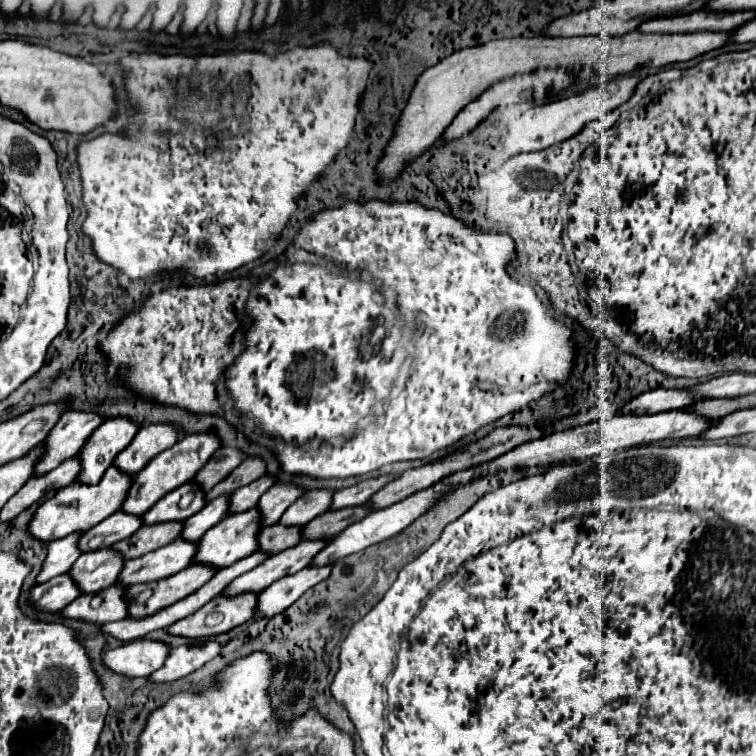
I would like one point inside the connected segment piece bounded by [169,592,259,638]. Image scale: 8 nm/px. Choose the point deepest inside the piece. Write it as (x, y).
(221, 614)

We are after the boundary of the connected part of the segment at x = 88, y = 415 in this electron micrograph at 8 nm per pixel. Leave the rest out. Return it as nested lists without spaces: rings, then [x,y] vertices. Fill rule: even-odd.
[[[69,410],[59,420],[59,424],[51,430],[47,440],[43,442],[47,448],[47,456],[43,456],[43,464],[35,468],[35,474],[49,472],[55,468],[55,464],[63,462],[65,458],[77,456],[79,450],[85,446],[89,436],[103,424],[105,418],[97,412],[81,412],[81,410]]]

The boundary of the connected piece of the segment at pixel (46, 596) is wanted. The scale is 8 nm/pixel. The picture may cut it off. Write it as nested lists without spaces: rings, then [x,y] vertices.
[[[61,574],[51,578],[49,582],[37,584],[31,592],[31,600],[37,608],[47,610],[47,612],[59,612],[71,600],[75,600],[81,594],[81,588],[69,574]]]

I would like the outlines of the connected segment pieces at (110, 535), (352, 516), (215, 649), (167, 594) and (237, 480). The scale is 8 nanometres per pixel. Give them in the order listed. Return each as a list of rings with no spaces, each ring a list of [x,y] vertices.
[[[119,510],[119,512],[111,514],[107,520],[99,522],[95,528],[83,532],[83,536],[81,536],[81,548],[85,550],[89,540],[95,538],[95,536],[103,536],[103,546],[113,546],[115,542],[125,540],[127,536],[137,532],[141,526],[143,526],[143,516]]]
[[[359,504],[359,506],[349,506],[341,510],[327,510],[321,516],[313,518],[307,526],[303,526],[303,538],[315,540],[315,538],[325,538],[331,540],[339,532],[343,532],[347,526],[363,520],[373,508],[367,508],[369,504]]]
[[[203,640],[203,642],[193,642],[193,644],[183,644],[179,648],[175,648],[169,656],[169,660],[165,660],[165,664],[153,672],[149,678],[155,682],[171,682],[171,680],[179,680],[191,672],[195,672],[197,668],[201,668],[205,662],[213,660],[219,652],[221,652],[221,644],[217,640]]]
[[[191,564],[185,570],[157,580],[157,582],[149,582],[147,588],[151,588],[151,598],[145,604],[131,604],[131,616],[149,616],[165,606],[175,604],[177,600],[193,594],[195,590],[199,590],[205,582],[209,582],[215,576],[217,568],[209,566],[209,564]]]
[[[251,456],[251,458],[247,458],[239,468],[235,468],[225,480],[221,480],[215,488],[211,488],[207,500],[213,500],[213,498],[217,498],[217,496],[221,496],[221,494],[231,494],[231,492],[235,492],[237,488],[247,486],[247,484],[251,484],[253,480],[261,478],[265,472],[267,472],[265,460],[263,460],[261,456]]]

